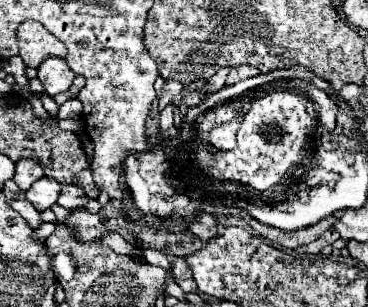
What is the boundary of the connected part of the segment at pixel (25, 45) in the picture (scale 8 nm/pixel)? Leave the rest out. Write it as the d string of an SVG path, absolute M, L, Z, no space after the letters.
M35 20L21 22L21 26L17 28L17 42L19 42L19 56L31 68L37 68L39 62L43 62L43 58L47 56L59 56L59 58L67 56L65 44L53 34L49 34L49 30Z

